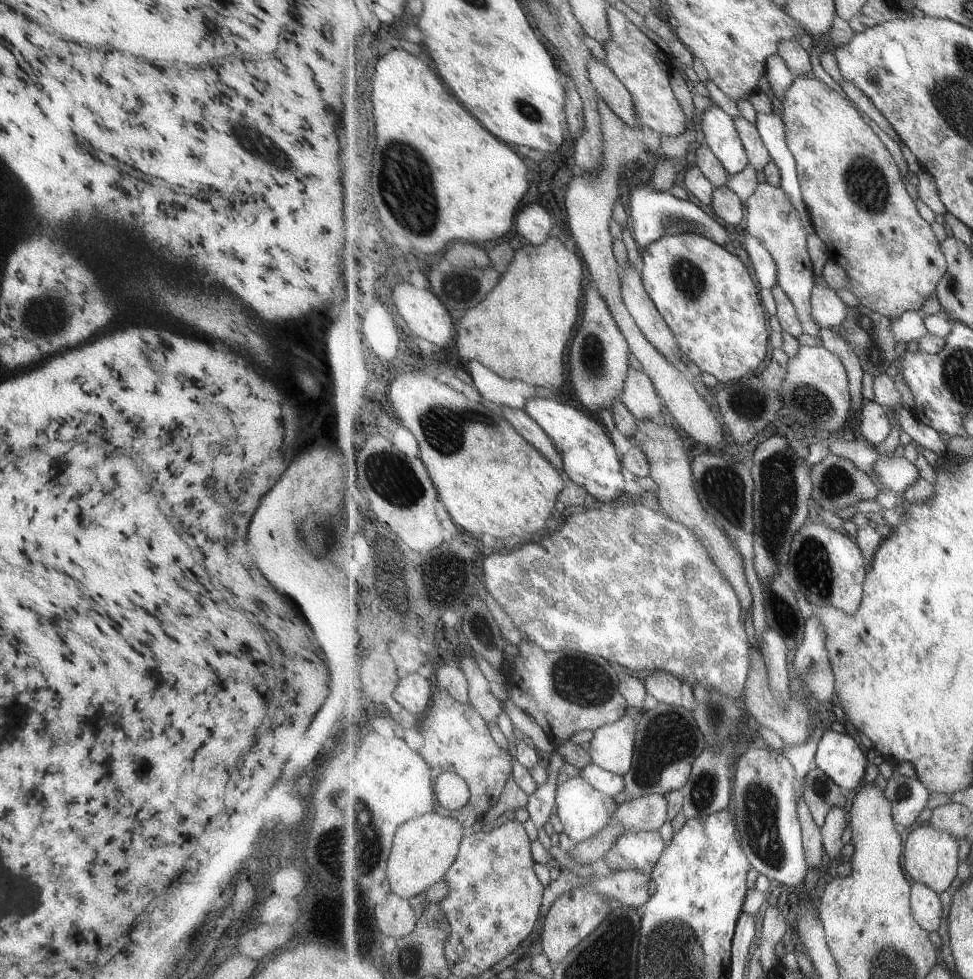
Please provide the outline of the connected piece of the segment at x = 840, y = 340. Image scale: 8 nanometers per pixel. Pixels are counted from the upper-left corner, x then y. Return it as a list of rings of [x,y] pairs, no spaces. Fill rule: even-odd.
[[[821,330],[823,347],[833,352],[844,363],[849,375],[849,392],[851,392],[852,409],[862,410],[864,405],[863,398],[863,366],[857,356],[853,346],[847,342],[847,338],[839,336],[833,330]]]

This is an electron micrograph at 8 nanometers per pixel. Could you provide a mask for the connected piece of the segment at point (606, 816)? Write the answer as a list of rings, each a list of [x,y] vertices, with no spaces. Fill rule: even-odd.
[[[568,771],[561,777],[558,785],[559,788],[557,788],[556,795],[557,815],[564,825],[564,832],[576,843],[589,840],[589,838],[601,832],[609,824],[609,820],[615,816],[615,812],[620,806],[611,796],[605,796],[605,794],[595,790],[579,774],[574,775]]]

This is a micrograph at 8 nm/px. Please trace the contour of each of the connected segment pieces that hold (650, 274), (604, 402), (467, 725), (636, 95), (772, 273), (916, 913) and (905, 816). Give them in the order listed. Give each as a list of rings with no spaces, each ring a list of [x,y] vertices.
[[[675,232],[661,236],[645,248],[640,261],[645,288],[675,334],[677,346],[686,359],[721,383],[741,380],[763,364],[763,360],[767,358],[767,344],[771,336],[768,313],[761,302],[759,288],[753,276],[747,272],[745,264],[734,252],[701,234]]]
[[[589,282],[585,292],[585,312],[581,314],[581,326],[570,346],[570,377],[581,403],[586,410],[596,414],[603,408],[608,409],[615,398],[623,394],[623,386],[629,372],[630,347],[625,340],[623,330],[613,316],[605,294],[597,288],[595,282]]]
[[[445,688],[435,689],[432,703],[418,730],[424,738],[424,744],[418,751],[431,766],[433,778],[437,780],[441,774],[451,772],[459,774],[469,784],[469,803],[459,811],[445,810],[437,802],[437,812],[441,816],[457,818],[461,826],[469,831],[472,824],[481,821],[483,816],[499,802],[507,786],[507,778],[514,772],[513,749],[503,750],[497,744],[490,725],[481,716],[481,712],[473,704],[458,702]]]
[[[608,7],[608,18],[611,40],[604,45],[608,66],[631,92],[639,125],[647,126],[661,136],[677,138],[683,135],[687,128],[687,116],[671,90],[673,68],[670,58],[617,8]]]
[[[747,235],[742,240],[742,248],[750,257],[755,277],[759,286],[771,289],[778,284],[778,270],[772,254],[759,242],[755,236]]]
[[[916,882],[912,885],[912,910],[913,916],[929,933],[939,930],[943,924],[943,914],[945,914],[945,906],[941,902],[939,896],[933,888]]]
[[[894,771],[888,779],[885,796],[891,802],[893,822],[901,828],[916,825],[915,820],[925,810],[931,792],[917,777]]]

